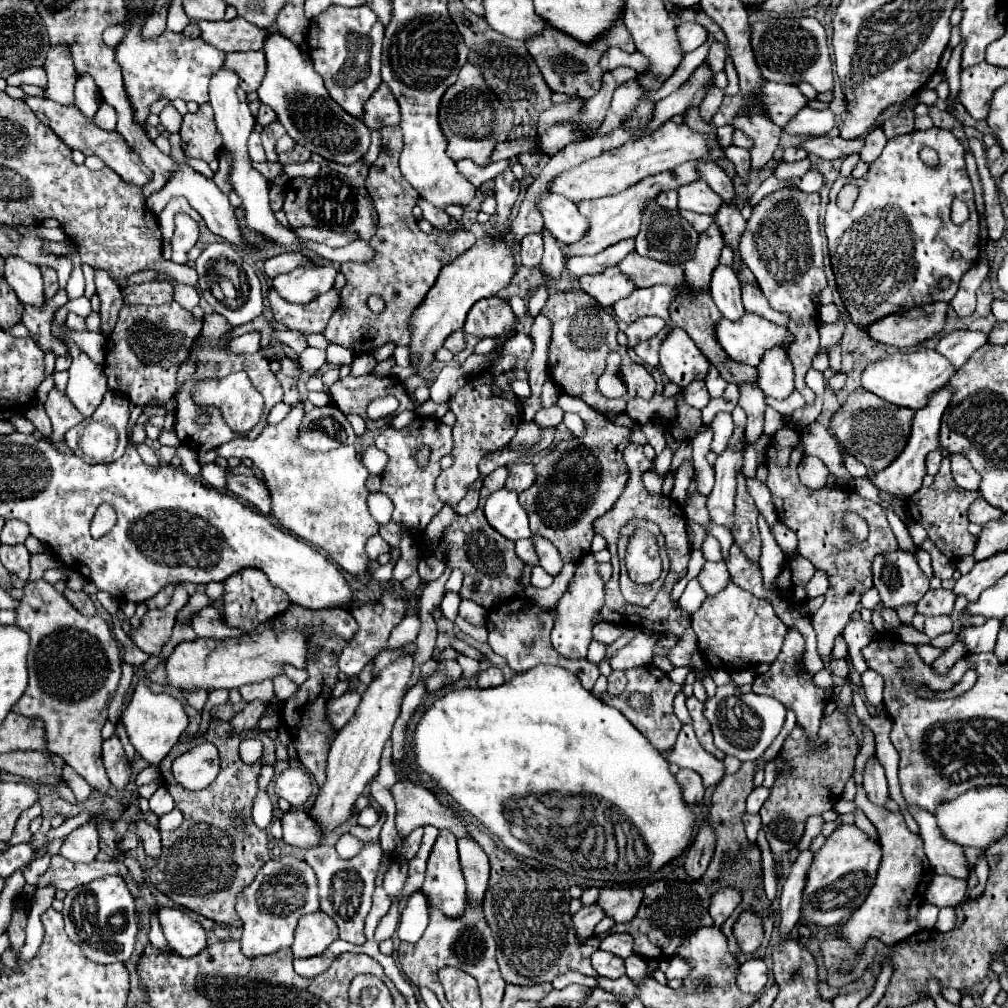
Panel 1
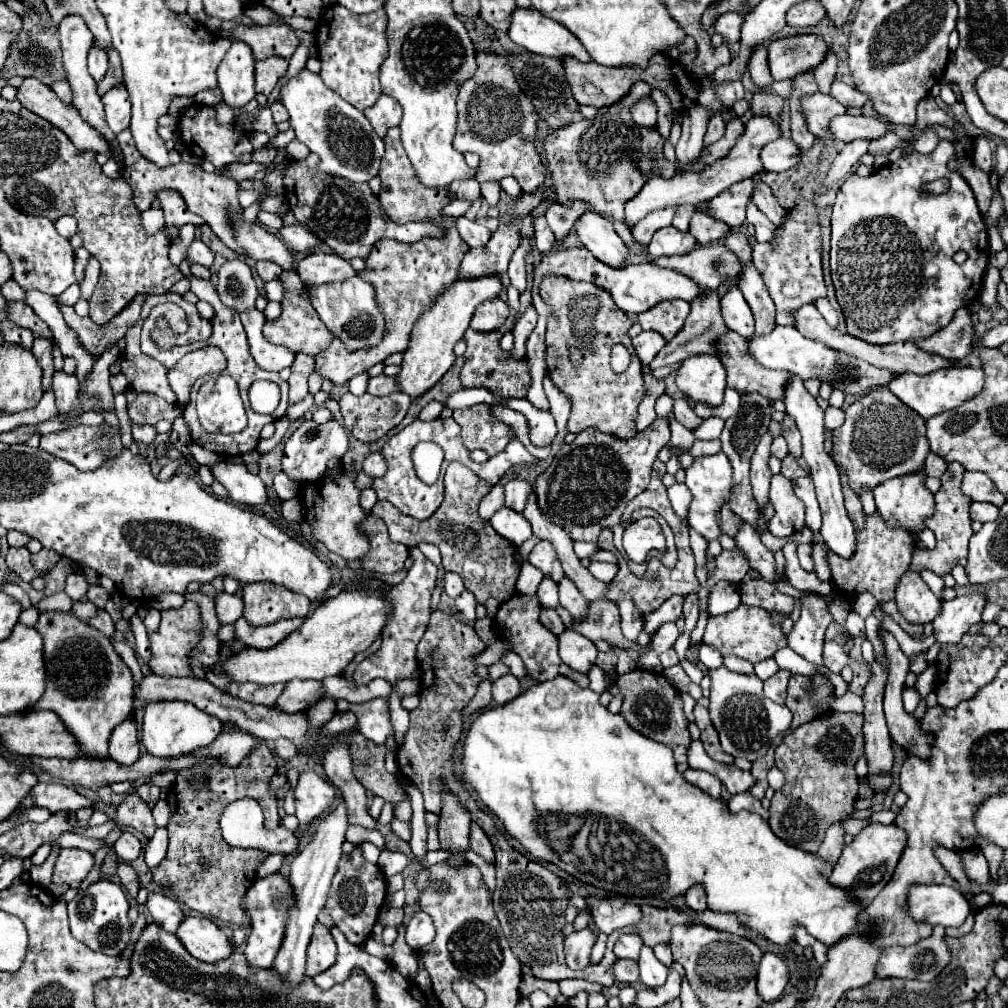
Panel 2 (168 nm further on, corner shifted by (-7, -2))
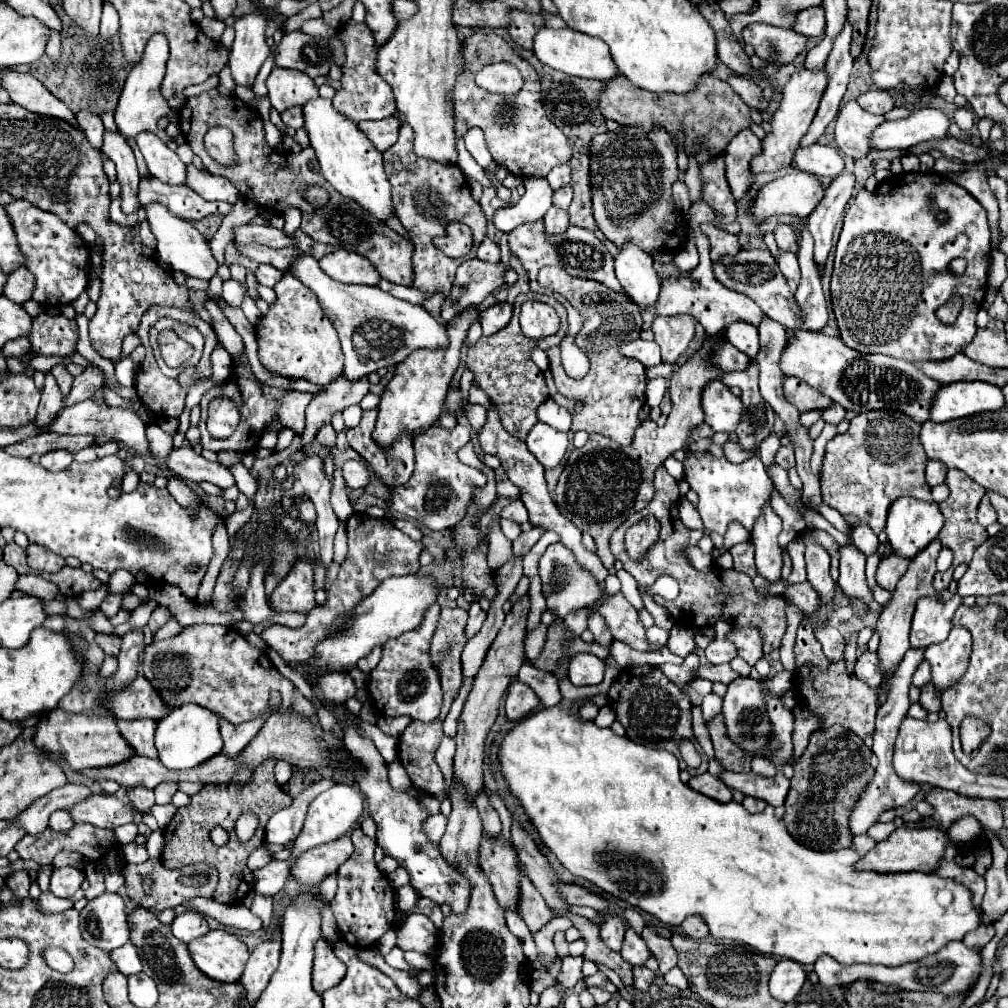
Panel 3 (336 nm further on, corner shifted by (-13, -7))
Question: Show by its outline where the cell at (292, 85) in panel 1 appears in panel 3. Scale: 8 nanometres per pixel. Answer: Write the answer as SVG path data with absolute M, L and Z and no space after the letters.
M317 97L307 101L303 105L303 117L311 147L315 149L317 161L321 165L321 175L341 195L357 201L377 219L385 221L387 215L393 213L393 207L391 207L391 185L385 177L381 151L377 151L377 147L371 143L371 139L367 139L367 135L359 129L359 125L353 119L347 119L347 115L341 115L333 107L331 99Z

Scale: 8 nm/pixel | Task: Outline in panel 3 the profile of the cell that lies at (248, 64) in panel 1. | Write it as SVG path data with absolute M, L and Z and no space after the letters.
M275 67L267 77L267 89L271 107L275 107L279 113L283 113L287 107L301 105L319 97L319 89L309 75L279 67Z

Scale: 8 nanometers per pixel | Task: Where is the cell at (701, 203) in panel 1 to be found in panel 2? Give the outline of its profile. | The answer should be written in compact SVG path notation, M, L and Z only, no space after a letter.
M751 178L733 184L717 198L707 202L711 216L723 220L729 228L739 228L745 222L745 206L753 198L753 192L755 192L755 182Z

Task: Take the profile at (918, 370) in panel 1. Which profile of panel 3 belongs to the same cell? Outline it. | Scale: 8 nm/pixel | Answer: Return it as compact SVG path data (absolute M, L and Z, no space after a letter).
M957 381L939 387L931 401L929 415L933 423L945 423L983 411L997 411L999 407L1003 407L999 387L983 381Z

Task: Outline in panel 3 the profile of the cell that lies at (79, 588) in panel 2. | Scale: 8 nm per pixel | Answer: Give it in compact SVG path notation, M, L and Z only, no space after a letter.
M119 569L111 574L108 593L124 594L131 591L135 578L124 569Z

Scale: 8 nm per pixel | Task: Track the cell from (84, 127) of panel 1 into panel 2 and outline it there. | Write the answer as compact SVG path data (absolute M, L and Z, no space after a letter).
M25 78L23 84L17 88L17 100L21 102L21 106L25 106L27 110L31 110L33 114L39 114L41 118L53 122L53 126L57 126L59 130L63 130L79 150L95 150L97 154L107 154L109 158L113 158L113 150L109 148L109 144L99 136L99 132L95 128L91 128L81 118L79 110L73 108L73 106L69 106L69 104L65 104L63 100L59 100L57 94L47 84L43 84L41 80L37 80L37 78Z

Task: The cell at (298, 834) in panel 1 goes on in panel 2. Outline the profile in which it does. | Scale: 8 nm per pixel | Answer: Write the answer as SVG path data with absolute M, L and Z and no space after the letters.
M243 798L231 802L223 816L221 816L221 832L223 832L223 840L229 844L229 846L239 846L239 848L255 848L255 850L261 850L265 854L293 854L299 846L299 840L295 838L295 834L283 826L275 828L275 830L265 830L263 828L263 822L261 822L261 807L259 803L252 798Z

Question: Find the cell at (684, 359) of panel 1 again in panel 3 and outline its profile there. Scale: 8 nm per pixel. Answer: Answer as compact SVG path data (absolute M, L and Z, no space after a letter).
M713 379L701 393L705 423L713 431L733 433L741 419L741 399L735 397L721 379Z

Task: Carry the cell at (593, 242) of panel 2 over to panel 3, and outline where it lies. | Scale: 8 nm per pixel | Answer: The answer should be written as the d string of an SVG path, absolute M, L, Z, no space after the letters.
M623 243L615 255L615 275L619 279L619 283L623 285L623 289L627 291L629 297L633 297L635 303L639 303L641 307L649 307L651 303L655 303L657 295L659 295L659 277L653 269L653 259L651 255L647 255L645 251L641 251L637 245L633 243Z

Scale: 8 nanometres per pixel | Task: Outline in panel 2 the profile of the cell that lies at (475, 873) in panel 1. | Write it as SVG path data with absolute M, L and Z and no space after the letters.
M471 822L471 844L469 844L469 848L475 850L479 856L483 856L489 862L493 862L493 858L495 858L493 846L491 846L487 834L483 832L483 828L477 822Z

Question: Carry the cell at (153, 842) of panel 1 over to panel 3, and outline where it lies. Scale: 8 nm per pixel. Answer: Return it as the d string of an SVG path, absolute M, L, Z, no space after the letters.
M133 787L133 789L127 789L127 793L129 793L131 805L133 805L135 811L139 811L141 815L147 815L147 813L151 811L151 807L155 805L153 791L147 789L147 787Z

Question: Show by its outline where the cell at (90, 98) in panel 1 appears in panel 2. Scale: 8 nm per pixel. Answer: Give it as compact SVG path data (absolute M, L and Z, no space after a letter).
M91 46L89 50L89 74L99 82L107 72L107 50L97 50Z

